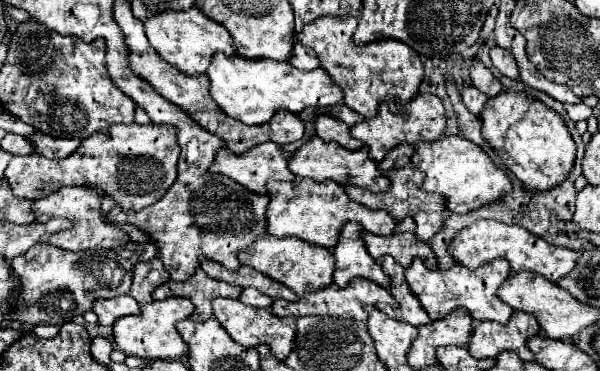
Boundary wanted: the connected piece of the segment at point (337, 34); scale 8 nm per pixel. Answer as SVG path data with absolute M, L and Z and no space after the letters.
M322 16L316 18L312 24L306 24L296 34L296 40L316 52L322 68L342 88L344 104L360 116L376 116L380 102L388 102L392 112L396 100L402 104L410 102L418 94L418 86L424 78L424 66L420 62L420 56L410 46L396 40L376 40L356 46L352 42L352 28L356 28L356 18L352 16Z

